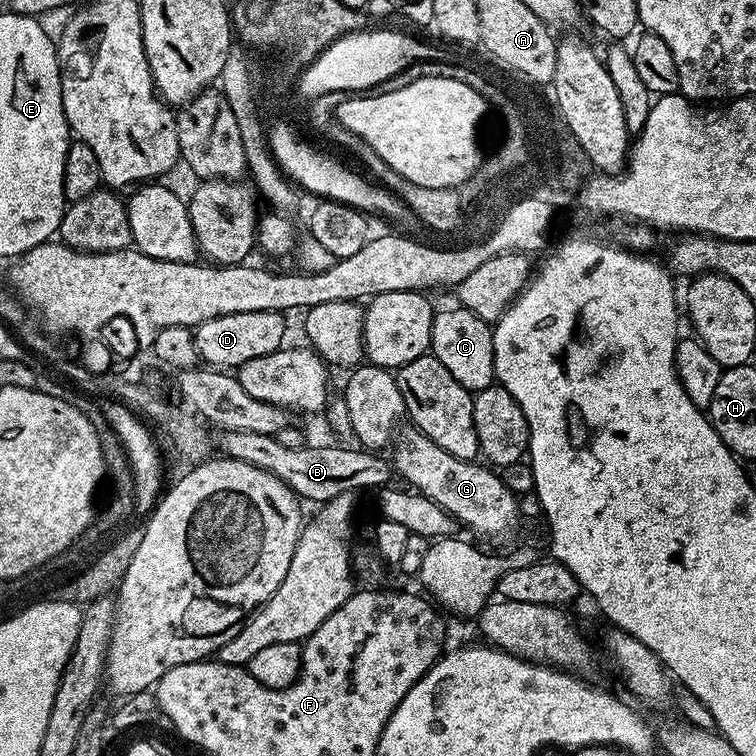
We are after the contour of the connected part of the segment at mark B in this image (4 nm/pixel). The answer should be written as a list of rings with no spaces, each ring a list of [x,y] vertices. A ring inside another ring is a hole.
[[[224,432],[220,448],[225,457],[250,462],[255,468],[274,474],[287,488],[291,488],[301,501],[313,500],[316,506],[337,498],[340,494],[359,493],[359,488],[379,490],[394,476],[391,459],[360,446],[336,446],[338,448],[291,448],[282,446],[275,436],[253,432]]]

